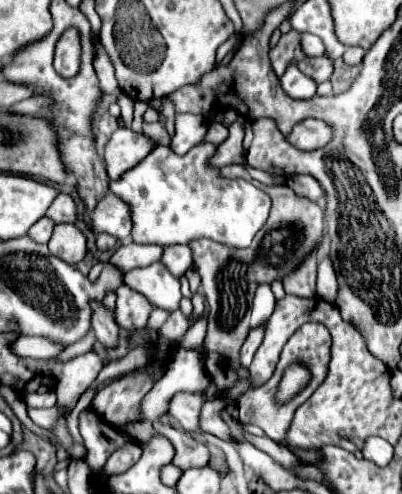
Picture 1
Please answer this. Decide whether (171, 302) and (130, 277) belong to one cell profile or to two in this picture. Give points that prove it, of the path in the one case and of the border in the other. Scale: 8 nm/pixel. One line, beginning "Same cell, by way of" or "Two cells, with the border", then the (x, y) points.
Same cell, by way of (151, 276)

